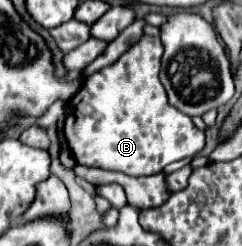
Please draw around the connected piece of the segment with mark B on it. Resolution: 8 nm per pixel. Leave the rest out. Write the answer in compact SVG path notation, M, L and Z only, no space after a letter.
M144 36L138 40L126 54L122 54L112 66L106 66L90 74L82 88L66 102L66 124L64 136L66 142L78 160L78 164L88 168L118 170L128 176L152 176L160 174L168 164L192 158L204 148L204 132L192 124L192 118L168 104L166 90L160 82L160 60L164 48L160 38Z

